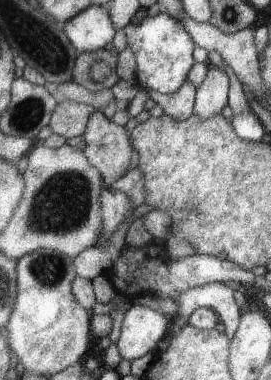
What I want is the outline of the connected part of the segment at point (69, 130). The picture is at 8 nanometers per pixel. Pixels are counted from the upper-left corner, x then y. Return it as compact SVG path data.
M62 101L55 110L50 124L54 132L65 139L82 136L85 133L90 115L96 109L89 104L74 101Z

